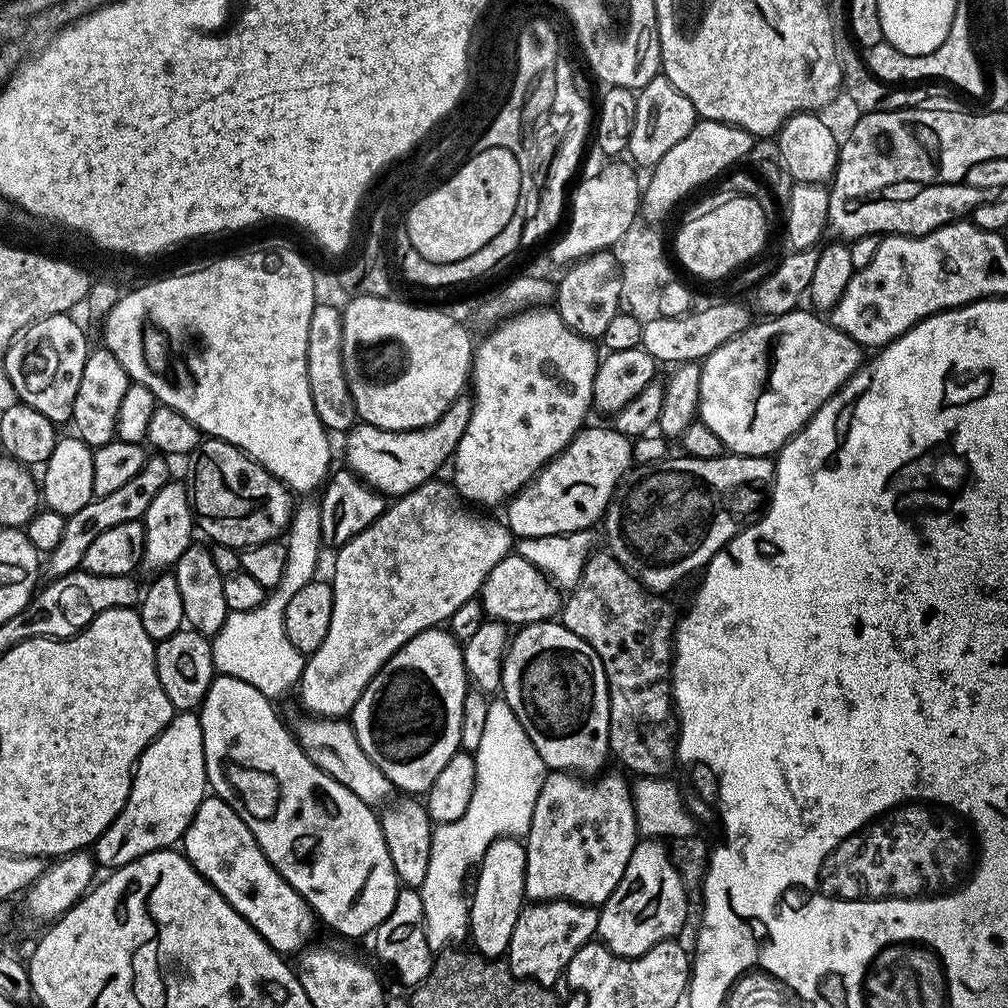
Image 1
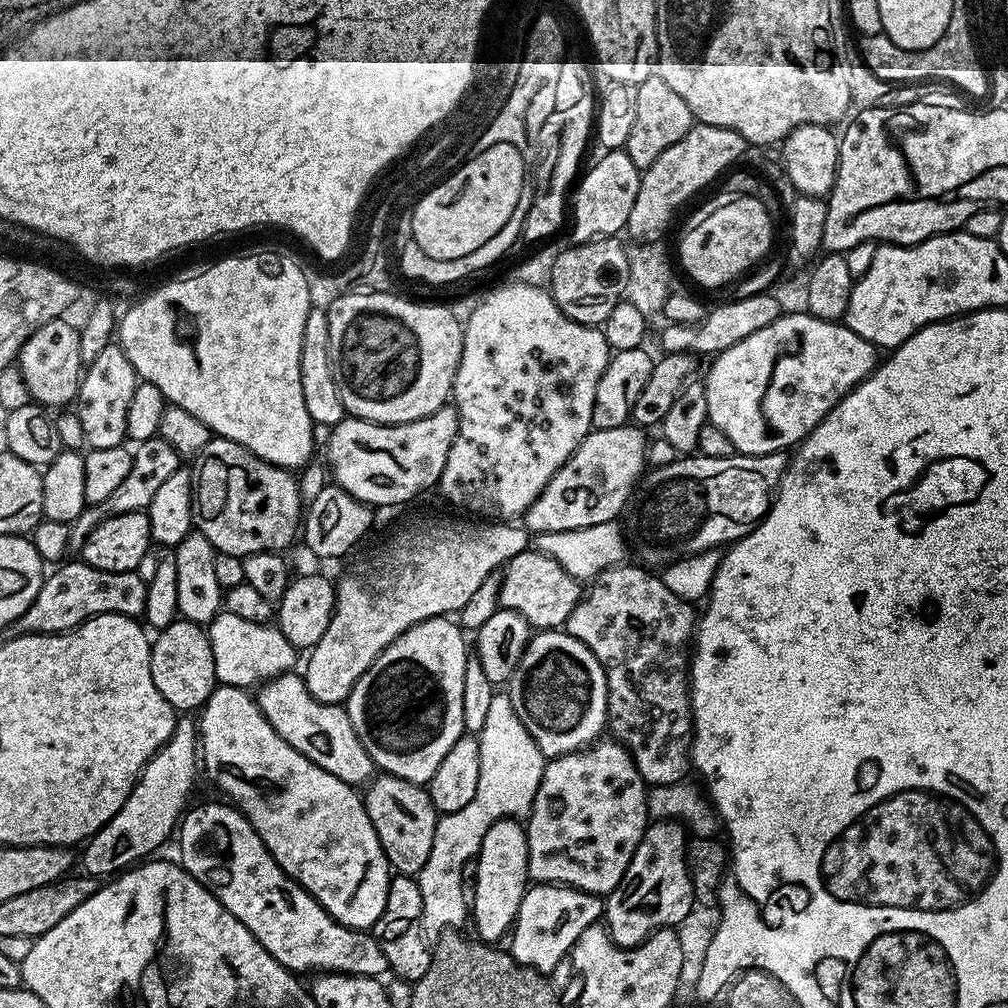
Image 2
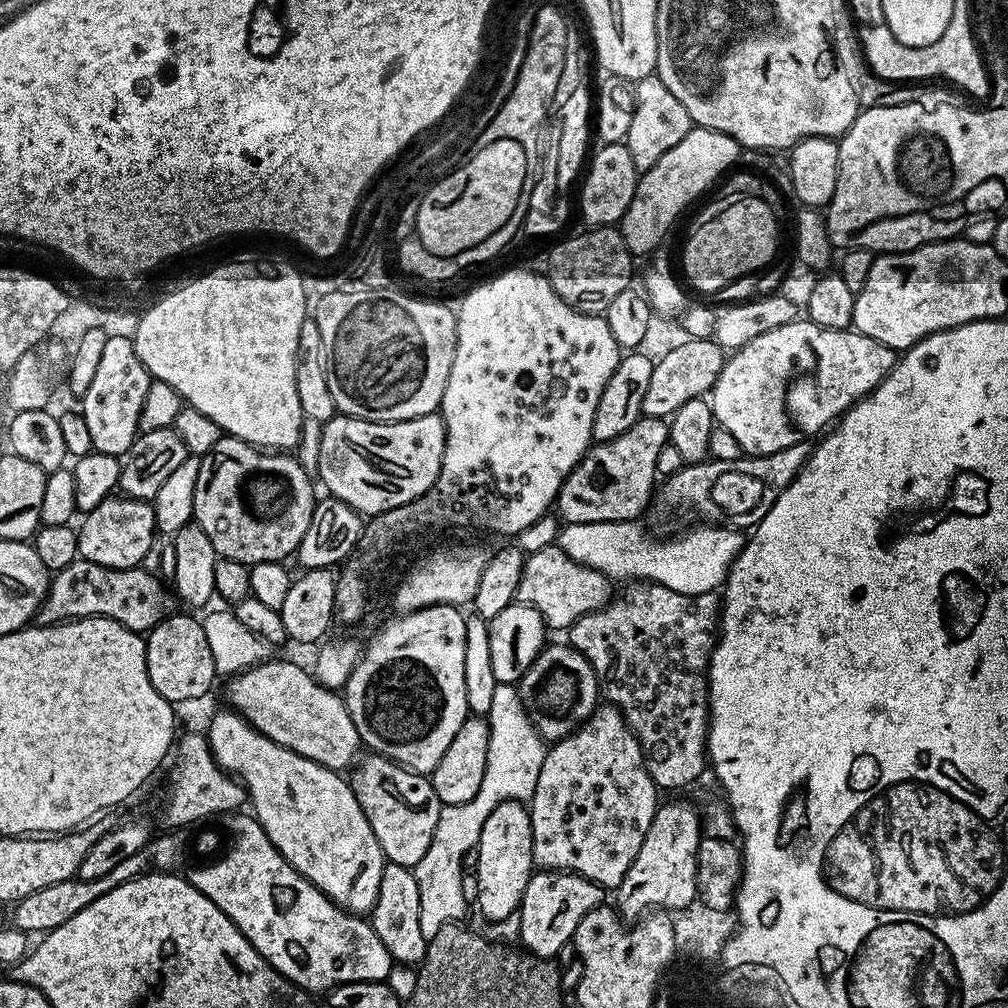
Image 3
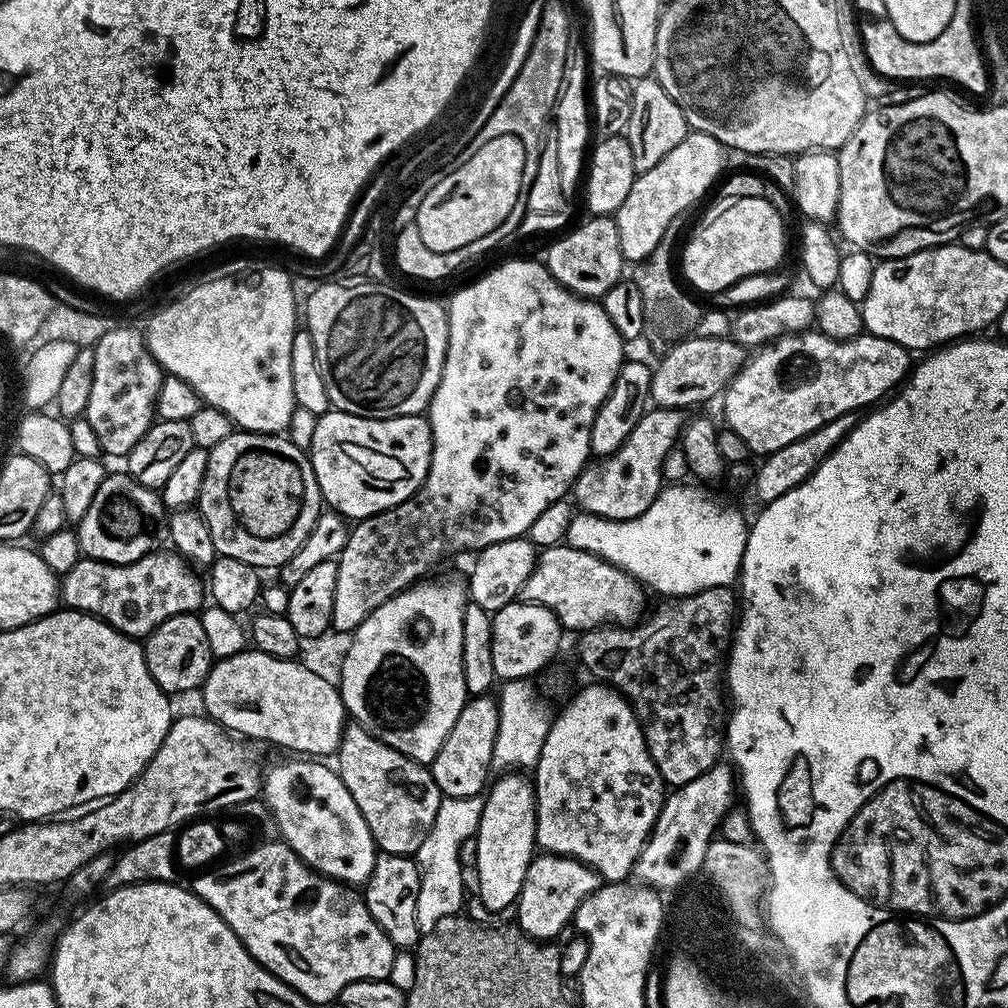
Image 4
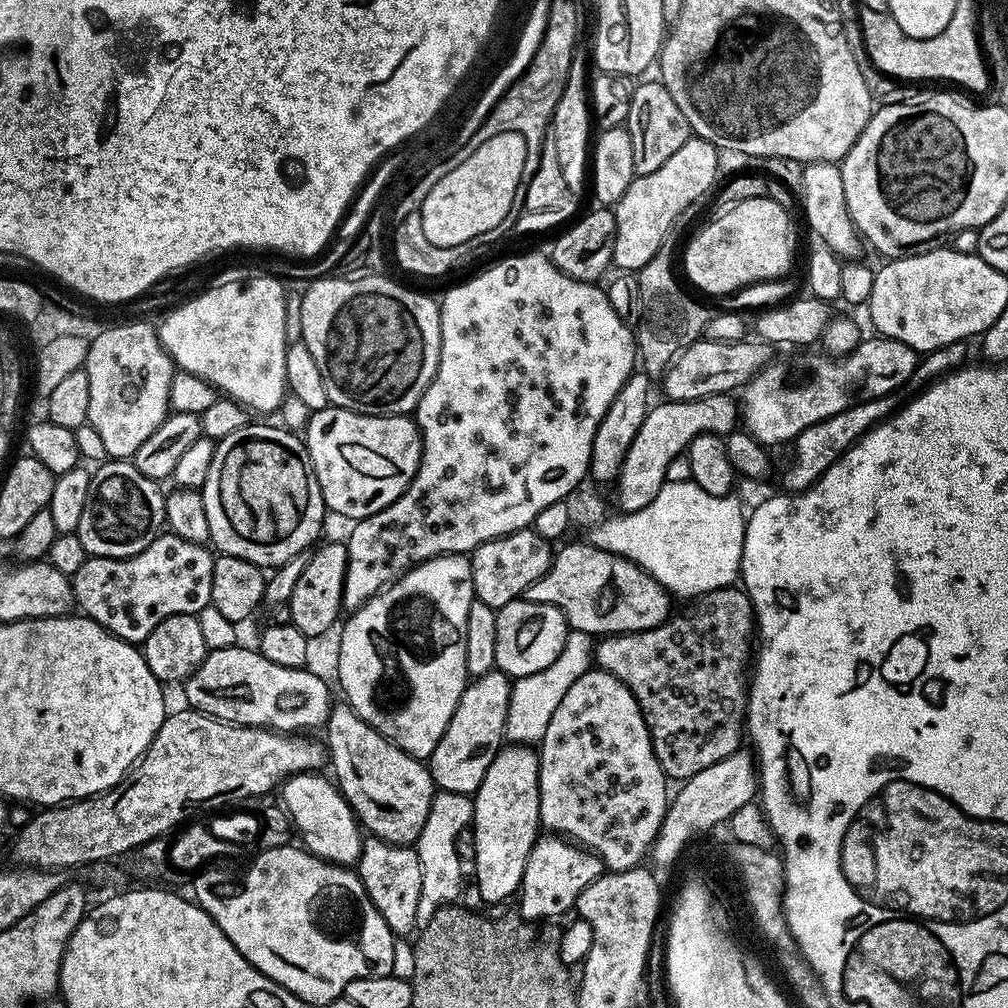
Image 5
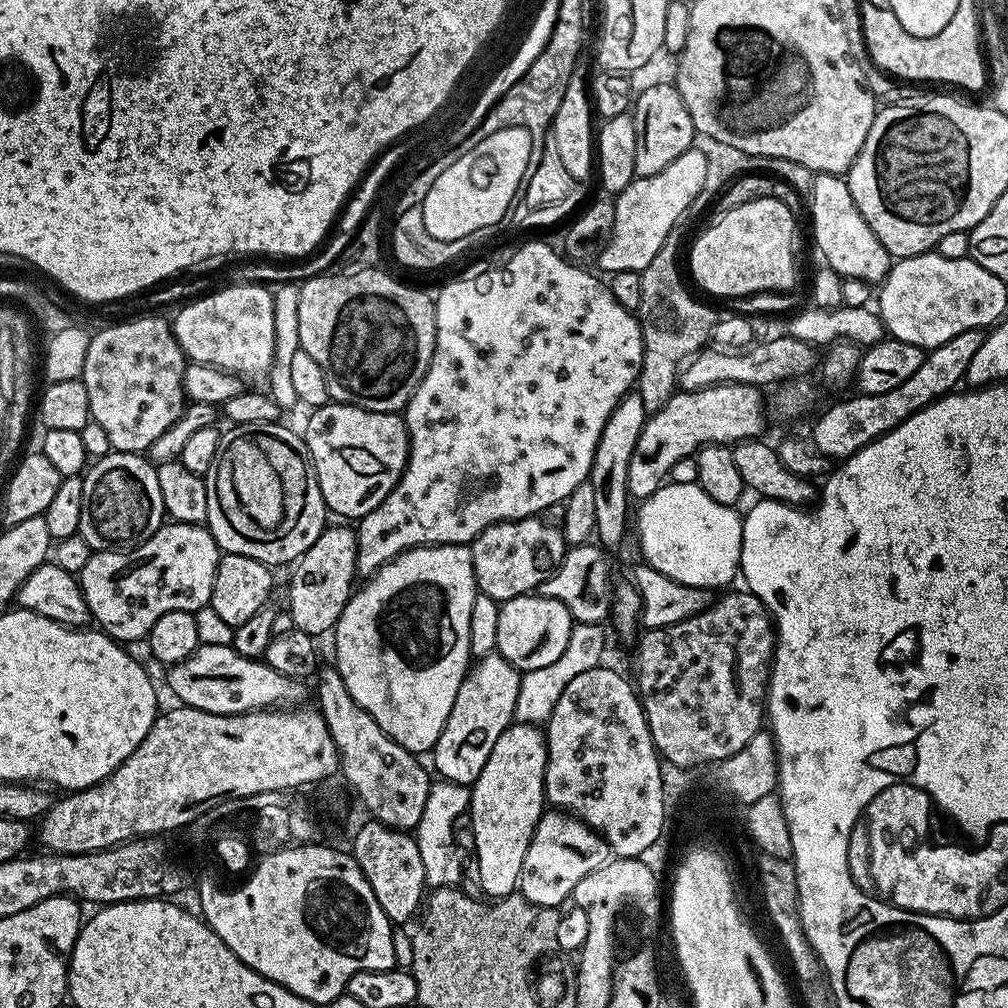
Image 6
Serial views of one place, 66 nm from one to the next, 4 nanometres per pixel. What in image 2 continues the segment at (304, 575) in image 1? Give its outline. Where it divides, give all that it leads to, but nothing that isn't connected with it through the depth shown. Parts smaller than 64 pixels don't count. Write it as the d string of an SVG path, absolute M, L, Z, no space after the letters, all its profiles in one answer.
M221 610L206 625L206 631L214 650L214 670L220 684L233 684L236 688L247 689L252 686L248 684L259 686L297 667L297 649L282 635L279 627L271 623L246 622L246 618L238 618L238 614Z

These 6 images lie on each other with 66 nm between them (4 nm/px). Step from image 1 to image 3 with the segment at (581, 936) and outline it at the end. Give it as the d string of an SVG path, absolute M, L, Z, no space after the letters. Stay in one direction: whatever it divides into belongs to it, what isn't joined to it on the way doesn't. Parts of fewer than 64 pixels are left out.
M533 871L526 882L526 890L522 894L518 909L519 943L536 956L556 958L564 947L569 947L574 930L578 930L578 922L582 922L582 918L586 918L590 910L605 903L604 896L605 889L600 885L573 872Z

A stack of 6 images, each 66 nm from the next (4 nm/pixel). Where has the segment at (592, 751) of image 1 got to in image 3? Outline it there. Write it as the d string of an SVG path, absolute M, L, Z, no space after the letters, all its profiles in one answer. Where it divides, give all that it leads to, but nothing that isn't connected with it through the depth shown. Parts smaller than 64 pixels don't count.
M549 643L534 658L518 681L522 706L545 741L555 742L579 728L597 708L602 693L590 662L567 643Z

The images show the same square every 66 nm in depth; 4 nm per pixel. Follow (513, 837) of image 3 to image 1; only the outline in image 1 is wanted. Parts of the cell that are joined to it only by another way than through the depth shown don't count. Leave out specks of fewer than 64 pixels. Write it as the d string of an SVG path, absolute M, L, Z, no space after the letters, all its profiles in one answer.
M511 836L497 838L486 850L479 862L478 882L480 892L470 899L468 909L468 926L470 944L481 956L500 958L510 946L510 934L514 934L514 922L525 907L524 871L526 870L525 845Z

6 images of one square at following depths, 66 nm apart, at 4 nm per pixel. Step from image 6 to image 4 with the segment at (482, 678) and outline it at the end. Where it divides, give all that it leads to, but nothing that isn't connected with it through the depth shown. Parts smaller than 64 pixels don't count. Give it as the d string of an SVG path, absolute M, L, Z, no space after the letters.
M491 695L473 696L467 701L454 722L454 730L446 734L442 750L433 758L430 765L434 782L438 782L445 797L470 798L480 796L489 783L488 771L493 771L498 734L498 706Z

